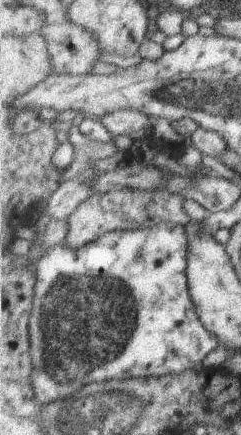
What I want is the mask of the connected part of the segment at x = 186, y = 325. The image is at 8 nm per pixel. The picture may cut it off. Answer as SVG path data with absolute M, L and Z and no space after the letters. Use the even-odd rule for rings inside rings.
M168 222L155 224L152 229L116 230L106 233L98 241L80 249L72 249L68 244L57 244L51 247L37 263L37 283L34 288L35 303L30 321L31 354L33 373L32 387L35 394L31 401L35 406L56 403L64 399L68 391L84 389L86 385L100 385L104 381L128 381L140 377L174 377L180 373L194 369L198 363L204 361L211 351L216 349L218 339L204 327L197 313L195 302L192 300L191 287L188 286L188 233L182 225ZM106 303L116 313L106 313Z

